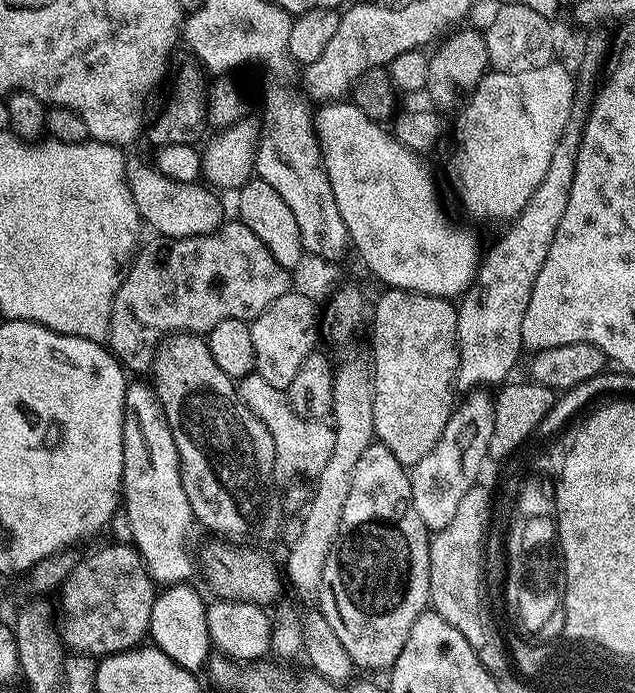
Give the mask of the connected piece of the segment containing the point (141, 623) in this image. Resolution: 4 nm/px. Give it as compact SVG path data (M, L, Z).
M109 543L109 548L100 548L97 552L92 552L88 557L77 559L74 570L67 578L64 579L62 587L59 589L58 595L60 595L60 608L58 604L58 612L62 617L62 639L69 649L74 648L74 652L91 656L95 658L103 658L106 656L115 656L117 652L127 652L129 648L137 647L141 643L140 640L149 635L148 627L150 626L150 614L152 613L152 607L154 602L158 598L158 588L152 579L152 575L149 574L148 568L144 565L144 559L141 558L139 552L131 543L119 544Z

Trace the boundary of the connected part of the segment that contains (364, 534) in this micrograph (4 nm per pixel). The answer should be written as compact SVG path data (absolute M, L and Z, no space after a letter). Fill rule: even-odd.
M373 442L366 450L366 454L362 454L362 459L358 461L358 466L354 466L354 486L350 486L350 498L346 498L346 506L342 514L342 522L338 526L338 534L334 546L330 550L330 554L326 558L326 566L322 570L322 578L318 595L320 595L320 603L318 609L325 616L326 622L334 633L338 636L338 642L342 642L342 646L346 648L349 658L352 659L353 665L357 669L365 668L368 672L380 672L383 670L391 670L394 662L398 658L398 654L402 654L402 646L406 646L406 638L410 638L410 626L414 626L414 622L429 607L430 601L430 529L422 522L422 518L418 518L418 510L414 510L414 498L412 497L412 482L410 472L405 465L398 462L398 458L394 458L394 454L390 454L390 450L386 450L386 446L379 442Z

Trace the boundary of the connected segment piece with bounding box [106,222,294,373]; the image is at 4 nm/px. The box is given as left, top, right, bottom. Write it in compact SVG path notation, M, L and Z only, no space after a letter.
M225 222L216 231L205 236L191 236L181 240L156 238L153 244L142 248L139 249L140 257L138 252L130 267L123 273L112 299L110 330L106 341L112 355L129 373L147 373L151 369L156 349L165 334L207 334L214 326L218 326L218 322L254 321L258 314L262 314L270 305L278 302L278 298L294 288L293 273L284 268L282 262L278 262L278 258L270 254L270 250L266 250L262 238L258 238L258 234L250 230L250 226L239 222Z

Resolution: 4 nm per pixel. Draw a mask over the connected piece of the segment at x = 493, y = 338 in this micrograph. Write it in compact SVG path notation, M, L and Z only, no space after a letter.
M584 86L577 87L576 100L572 103L572 117L570 122L566 126L566 130L562 134L562 138L558 138L558 146L554 146L554 155L550 157L550 167L546 169L545 176L542 177L542 182L538 182L538 190L534 190L534 194L530 194L530 198L526 202L526 206L522 206L522 210L511 221L508 233L493 246L492 249L483 253L480 267L476 273L476 279L474 281L475 287L480 287L480 293L477 294L476 300L464 300L459 301L456 309L456 346L460 349L460 364L456 367L456 388L462 390L474 390L479 386L488 386L484 384L496 384L500 386L509 379L508 376L512 372L512 367L516 364L516 359L519 358L520 352L524 348L522 342L522 318L526 318L526 306L530 306L530 294L534 294L534 282L538 279L538 270L542 270L542 262L546 262L546 253L550 250L550 242L554 242L554 234L558 234L558 225L562 222L562 214L566 214L566 206L570 203L570 186L574 186L574 166L578 166L578 146L582 142L582 134L584 133L584 123L588 119L589 105L583 104L583 100L588 96L588 92L584 89Z

